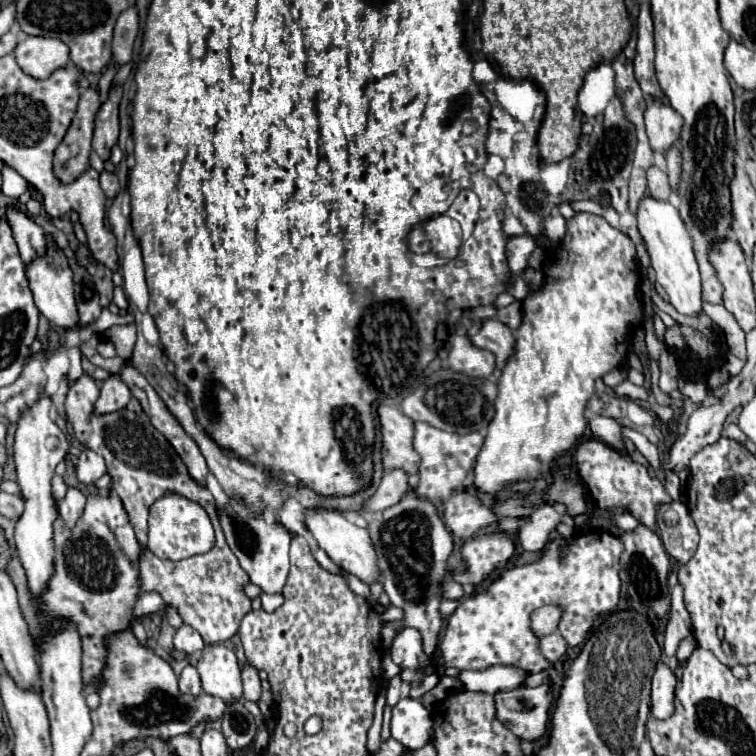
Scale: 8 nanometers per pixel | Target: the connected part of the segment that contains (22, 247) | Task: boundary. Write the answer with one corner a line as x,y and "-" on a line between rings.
10,204
6,208
6,222
12,230
12,236
18,244
20,256
24,262
30,262
36,256
42,256
46,252
46,236
44,230
18,206

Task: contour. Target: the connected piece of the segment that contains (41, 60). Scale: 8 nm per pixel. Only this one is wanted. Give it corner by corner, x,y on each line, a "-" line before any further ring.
26,36
16,50
14,58
18,66
32,78
44,80
54,70
64,68
70,60
70,50
58,38
40,38
40,36

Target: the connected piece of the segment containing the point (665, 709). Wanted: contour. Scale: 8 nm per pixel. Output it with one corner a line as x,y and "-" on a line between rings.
660,662
652,676
652,706
650,706
650,718
668,718
674,710
674,688
676,688
676,676
670,672
670,668

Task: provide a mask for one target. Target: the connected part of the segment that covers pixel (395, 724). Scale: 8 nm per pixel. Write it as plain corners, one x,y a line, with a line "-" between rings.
404,698
392,708
392,738
410,750
418,750
432,740
432,718
420,700

